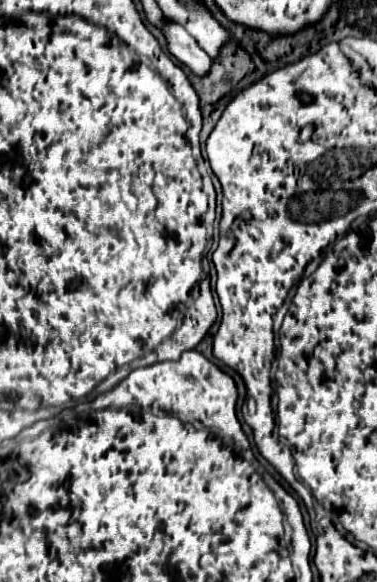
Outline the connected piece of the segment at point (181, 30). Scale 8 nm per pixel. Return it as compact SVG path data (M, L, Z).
M166 18L166 26L162 26L162 34L166 38L166 48L172 56L176 56L182 64L186 64L194 74L204 76L210 70L212 58L196 44L196 40L186 32L184 26Z

